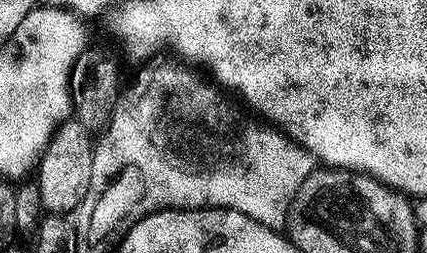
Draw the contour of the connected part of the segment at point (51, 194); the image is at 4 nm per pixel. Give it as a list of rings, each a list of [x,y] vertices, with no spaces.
[[[67,120],[55,130],[36,167],[36,184],[40,188],[43,211],[66,216],[78,209],[84,192],[88,192],[88,184],[92,184],[95,145],[91,130],[77,120]]]

